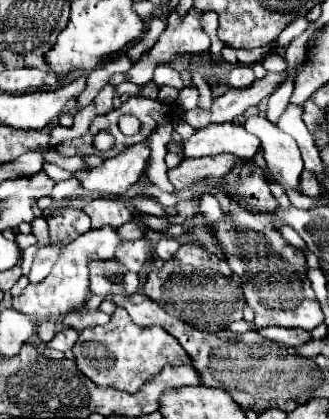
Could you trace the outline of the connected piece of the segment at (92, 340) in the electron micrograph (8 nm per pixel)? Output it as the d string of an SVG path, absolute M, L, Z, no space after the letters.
M116 308L108 324L82 330L72 352L80 372L96 386L108 386L128 394L134 394L140 386L144 386L144 382L150 382L156 374L160 374L162 366L182 366L192 362L180 342L166 330L136 326L124 308Z

